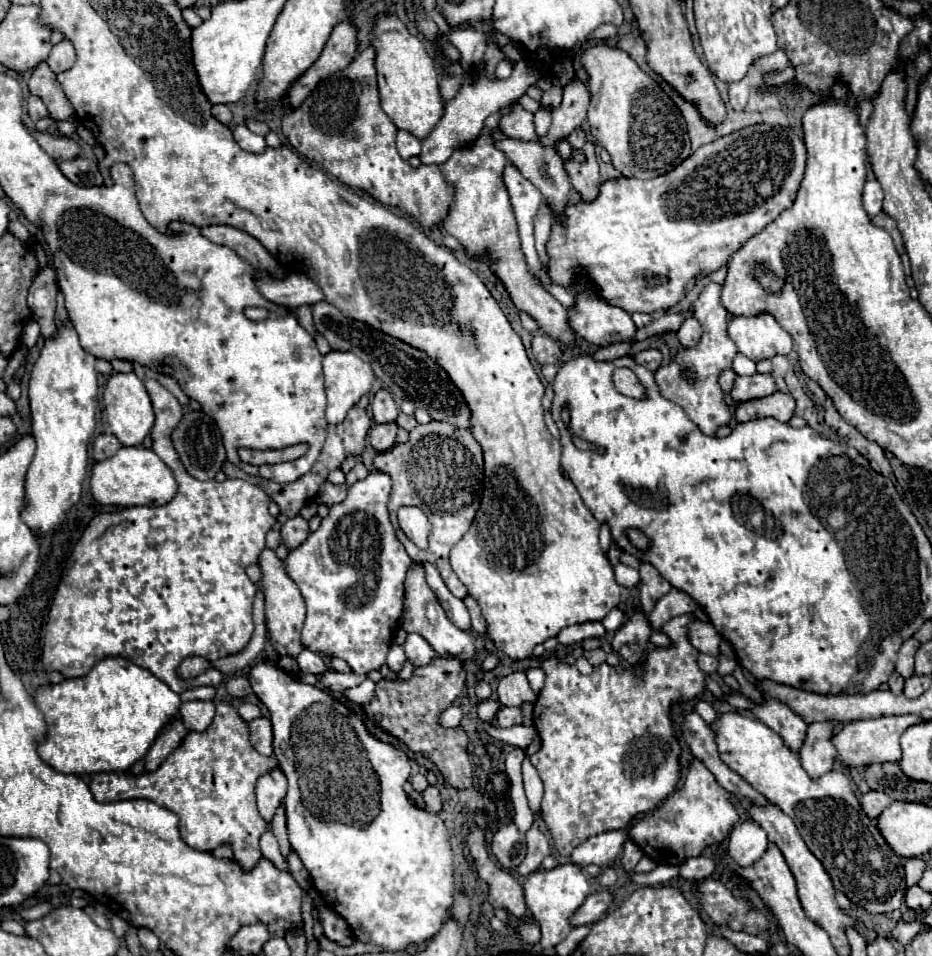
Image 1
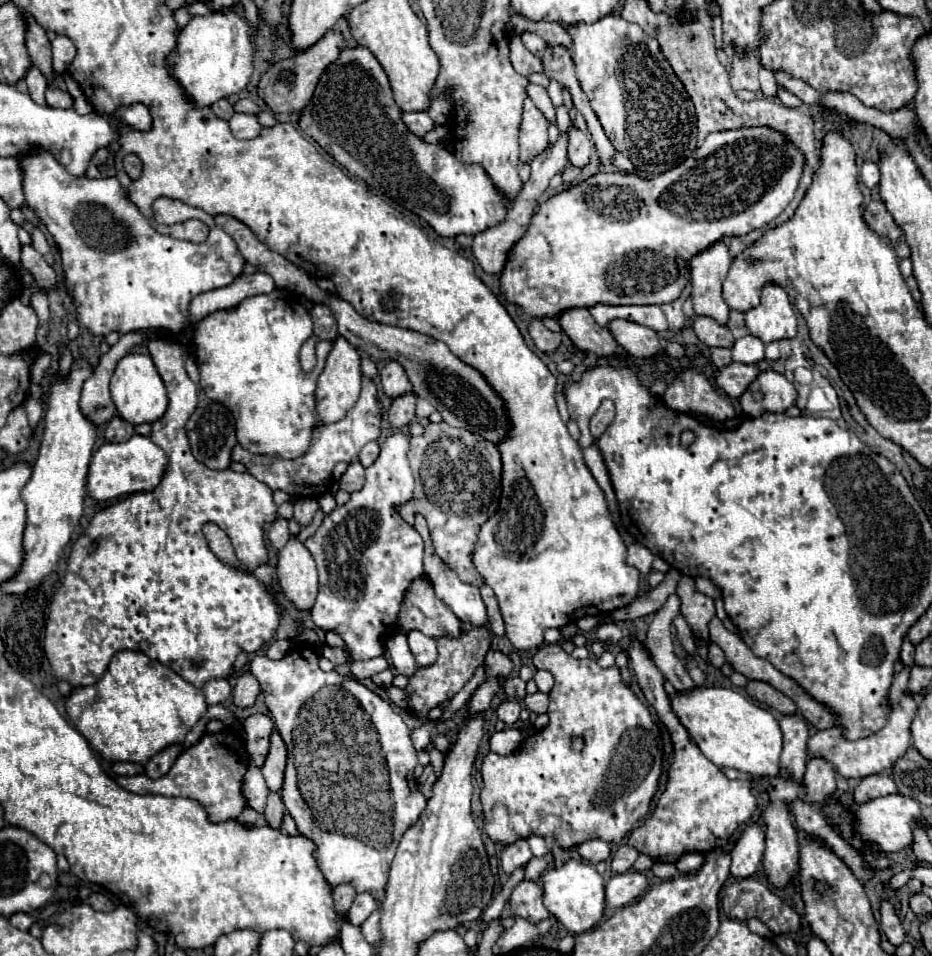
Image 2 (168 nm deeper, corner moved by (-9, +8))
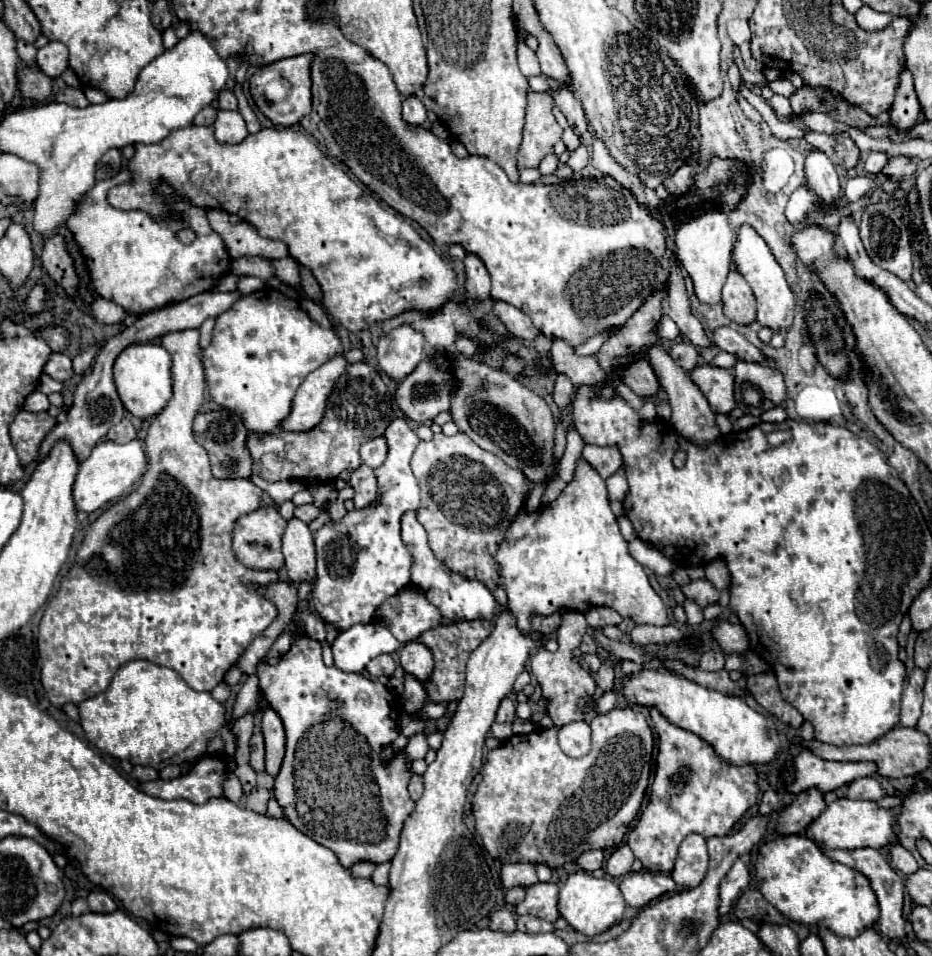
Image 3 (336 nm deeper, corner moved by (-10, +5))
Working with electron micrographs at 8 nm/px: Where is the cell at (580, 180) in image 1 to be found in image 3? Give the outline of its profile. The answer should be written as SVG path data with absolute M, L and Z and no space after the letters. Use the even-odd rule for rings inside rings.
M560 85L558 89L552 91L554 95L554 103L558 105L558 109L564 113L564 117L568 119L570 127L576 131L576 135L582 135L588 125L586 125L586 117L584 117L584 109L580 105L580 101L574 97L572 89L568 85Z

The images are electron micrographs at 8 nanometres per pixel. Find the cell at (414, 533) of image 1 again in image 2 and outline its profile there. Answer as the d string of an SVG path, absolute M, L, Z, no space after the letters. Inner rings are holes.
M415 514L415 526L413 526L425 540L425 576L431 580L435 594L449 604L449 608L455 612L455 616L471 626L483 626L487 624L487 610L481 600L479 588L465 584L459 580L459 576L435 554L431 534L427 528L425 518L421 514Z

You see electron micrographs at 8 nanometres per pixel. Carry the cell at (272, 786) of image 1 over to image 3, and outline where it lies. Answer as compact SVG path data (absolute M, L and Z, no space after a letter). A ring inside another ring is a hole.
M266 709L262 715L262 735L266 743L266 773L272 777L278 775L284 759L284 725L274 709Z

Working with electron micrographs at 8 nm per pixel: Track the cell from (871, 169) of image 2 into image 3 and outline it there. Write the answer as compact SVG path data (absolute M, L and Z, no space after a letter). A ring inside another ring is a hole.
M874 151L874 153L870 153L870 155L866 157L866 161L864 161L864 171L866 171L868 175L876 175L876 173L886 165L888 159L890 159L888 153L884 153L884 151Z

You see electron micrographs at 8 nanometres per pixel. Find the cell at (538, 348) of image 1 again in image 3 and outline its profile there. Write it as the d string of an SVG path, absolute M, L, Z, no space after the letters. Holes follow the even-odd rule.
M494 301L492 311L514 337L534 339L536 335L540 335L540 331L534 327L532 319L524 311L520 311L518 307L514 307L510 303L504 303L504 301Z

